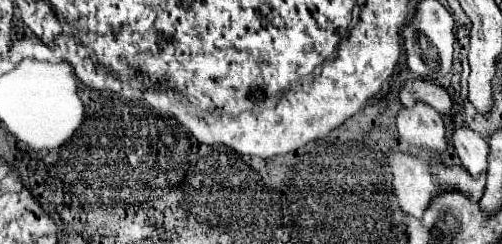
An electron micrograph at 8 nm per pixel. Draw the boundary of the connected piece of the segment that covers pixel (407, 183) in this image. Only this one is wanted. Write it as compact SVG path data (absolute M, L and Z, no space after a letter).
M394 153L390 157L390 169L394 177L394 193L400 199L400 207L404 213L420 219L426 211L426 207L434 201L434 197L446 193L446 191L458 191L470 197L470 201L480 201L486 185L486 175L482 173L478 179L474 179L466 169L462 167L446 167L442 163L430 163L420 157L410 157L406 153Z

